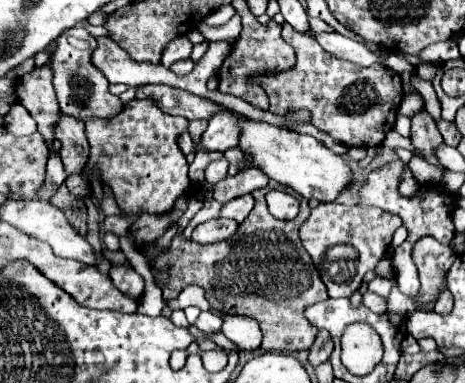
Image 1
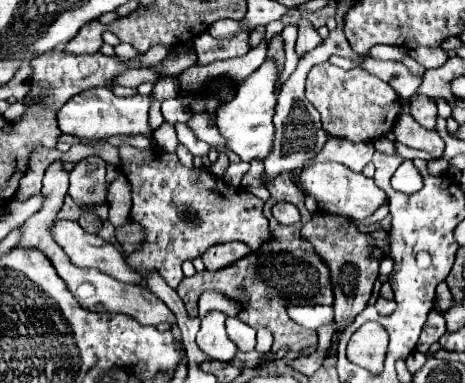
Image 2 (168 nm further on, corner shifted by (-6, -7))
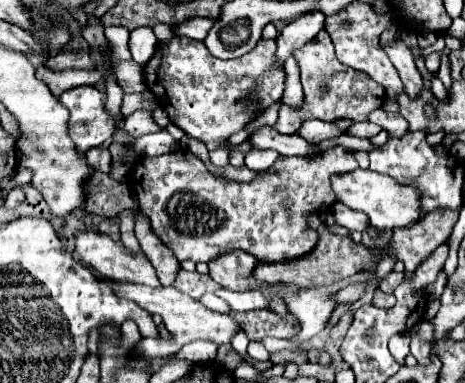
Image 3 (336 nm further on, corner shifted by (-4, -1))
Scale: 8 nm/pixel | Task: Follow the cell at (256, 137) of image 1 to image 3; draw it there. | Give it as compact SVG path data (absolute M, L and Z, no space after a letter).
M356 168L352 172L332 174L330 184L332 184L332 190L338 202L346 204L352 210L364 212L370 218L370 224L376 228L402 228L402 226L414 224L420 218L418 190L394 182L394 178L390 176L382 176L372 170Z

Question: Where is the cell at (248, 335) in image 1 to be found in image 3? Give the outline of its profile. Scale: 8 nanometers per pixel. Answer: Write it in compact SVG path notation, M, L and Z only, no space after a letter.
M250 342L250 346L248 346L248 354L250 354L254 360L260 360L260 362L268 360L268 356L270 356L270 352L264 348L262 342Z

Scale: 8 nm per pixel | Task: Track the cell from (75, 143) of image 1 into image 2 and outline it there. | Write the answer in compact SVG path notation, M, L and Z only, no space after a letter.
M98 156L84 158L76 164L76 168L70 172L70 198L80 206L80 208L96 208L98 204L106 204L106 194L108 194L108 182L106 182L106 162Z

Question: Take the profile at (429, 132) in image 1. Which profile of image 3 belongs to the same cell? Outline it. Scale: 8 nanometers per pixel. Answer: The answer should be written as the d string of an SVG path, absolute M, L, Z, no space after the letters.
M392 40L384 52L388 54L388 58L392 60L392 64L396 66L402 82L404 82L404 90L410 98L416 98L422 88L424 88L424 80L422 80L422 74L418 72L414 60L412 60L412 54L410 50L406 48L406 44L402 40Z

